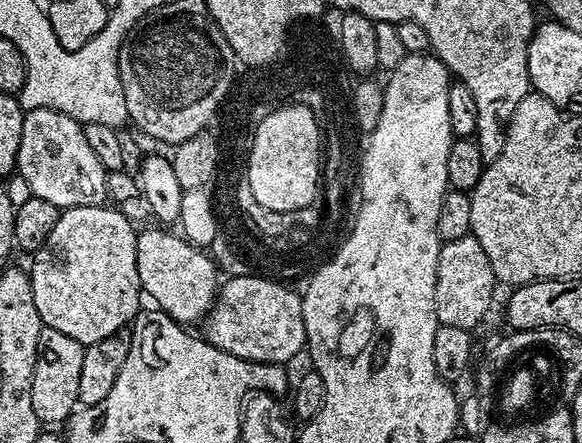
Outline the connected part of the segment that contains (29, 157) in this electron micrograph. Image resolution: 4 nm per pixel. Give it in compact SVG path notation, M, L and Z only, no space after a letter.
M40 108L25 113L16 169L29 184L33 196L51 202L61 210L103 207L107 203L109 173L86 139L83 125L60 111Z

